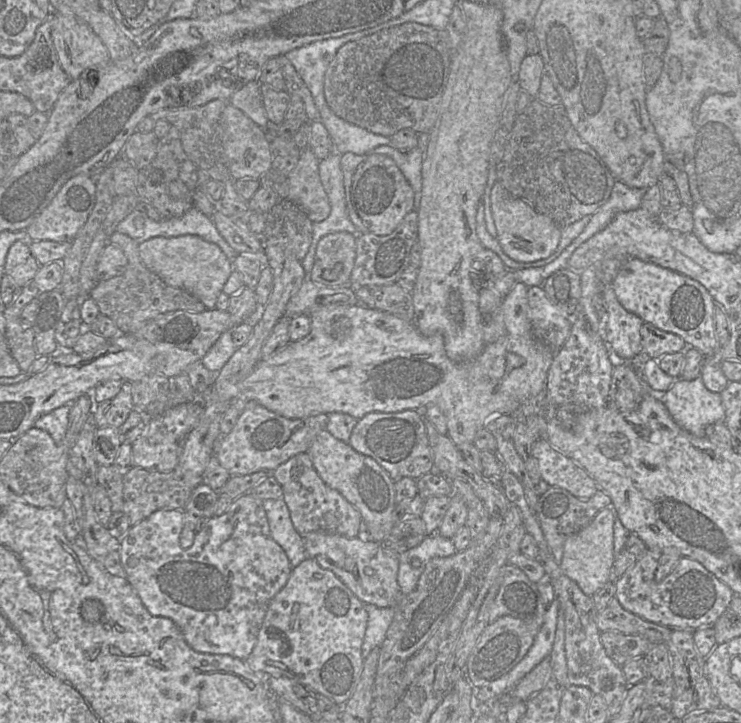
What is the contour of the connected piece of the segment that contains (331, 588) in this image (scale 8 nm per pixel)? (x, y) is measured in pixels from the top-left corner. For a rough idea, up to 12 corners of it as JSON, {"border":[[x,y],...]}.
{"border":[[313,559],[270,601],[245,662],[338,705],[365,604]]}

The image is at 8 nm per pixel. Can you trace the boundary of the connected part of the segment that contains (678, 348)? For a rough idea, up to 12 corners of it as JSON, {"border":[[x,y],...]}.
{"border":[[644,323],[643,358],[658,360],[684,352],[680,336]]}

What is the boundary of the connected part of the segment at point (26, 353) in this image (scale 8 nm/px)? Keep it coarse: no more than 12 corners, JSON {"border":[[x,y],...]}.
{"border":[[30,283],[2,309],[5,337],[22,372],[38,357],[34,331],[19,323],[23,308],[39,296]]}

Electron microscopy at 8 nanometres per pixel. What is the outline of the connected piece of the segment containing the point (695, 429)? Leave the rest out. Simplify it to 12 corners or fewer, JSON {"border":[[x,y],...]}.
{"border":[[679,379],[661,401],[696,437],[724,421],[720,394]]}

